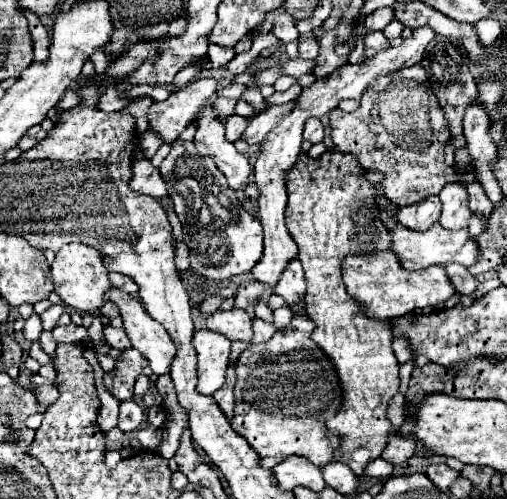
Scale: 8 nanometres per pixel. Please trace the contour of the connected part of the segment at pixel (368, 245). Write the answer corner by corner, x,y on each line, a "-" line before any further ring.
325,152
319,160
311,160
301,154
287,174
287,190
289,202
285,210
285,222
291,238
299,246
299,260
305,270
307,280
307,298
305,298
305,312
315,322
315,330
311,340
331,358
335,372
341,382
343,390
343,404
339,412
325,422
331,434
335,434
341,444
335,450
333,458
351,466
353,474
363,476
367,462
381,456
383,448
387,446
387,438
393,432
393,424
387,420
385,412
387,406
399,390
399,362
393,354
389,334
389,320
369,320
361,314
361,306
347,294
343,280
341,280
341,260
347,254
375,254
381,250
389,250
389,230
383,226
379,218
379,210
375,204
375,188
371,182
365,180
361,174
359,162
349,160
343,152

